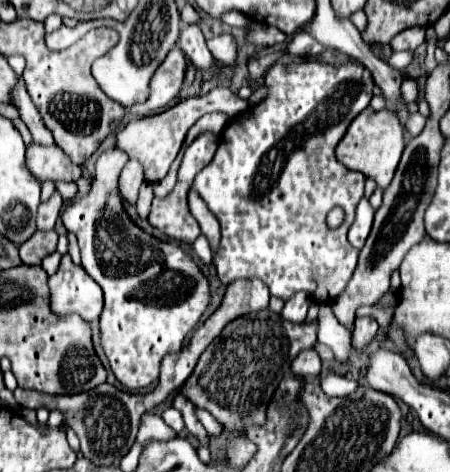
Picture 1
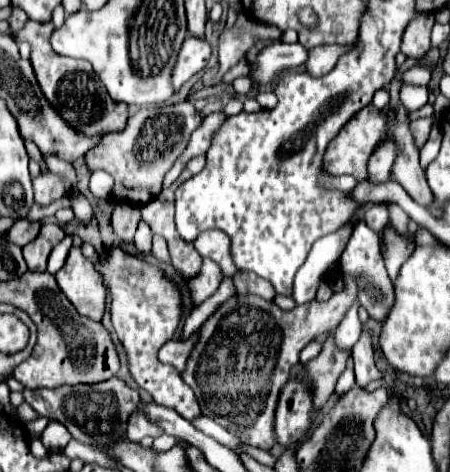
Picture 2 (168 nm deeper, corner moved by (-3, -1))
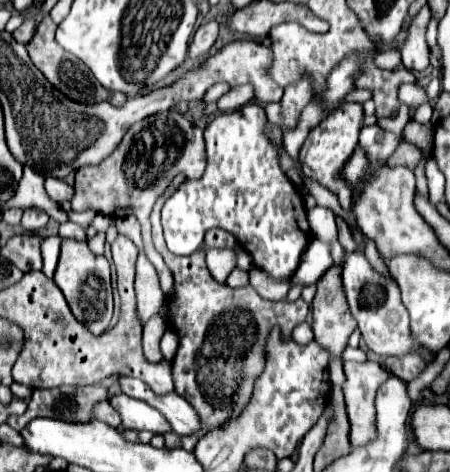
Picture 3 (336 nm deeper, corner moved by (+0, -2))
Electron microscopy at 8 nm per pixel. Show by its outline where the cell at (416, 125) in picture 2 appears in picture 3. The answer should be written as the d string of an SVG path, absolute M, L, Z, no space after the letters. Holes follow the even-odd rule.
M401 142L399 146L397 146L397 152L393 152L391 156L389 156L389 162L387 162L387 166L407 166L407 168L415 168L417 164L421 162L421 150L419 148L415 148L413 144L407 144L407 142Z

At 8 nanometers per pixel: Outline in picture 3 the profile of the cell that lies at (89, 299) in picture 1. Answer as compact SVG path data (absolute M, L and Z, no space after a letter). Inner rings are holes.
M63 238L61 256L59 256L59 264L57 264L53 280L63 292L73 316L81 324L85 324L93 334L103 334L113 314L113 294L111 294L111 276L109 276L107 258L93 254L87 242Z

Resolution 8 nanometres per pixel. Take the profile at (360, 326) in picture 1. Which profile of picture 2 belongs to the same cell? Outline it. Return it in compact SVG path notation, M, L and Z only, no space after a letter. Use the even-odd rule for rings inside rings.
M364 329L358 343L352 347L352 365L356 373L356 383L360 387L366 387L370 381L380 379L380 371L374 363L374 343L372 343L372 331Z

